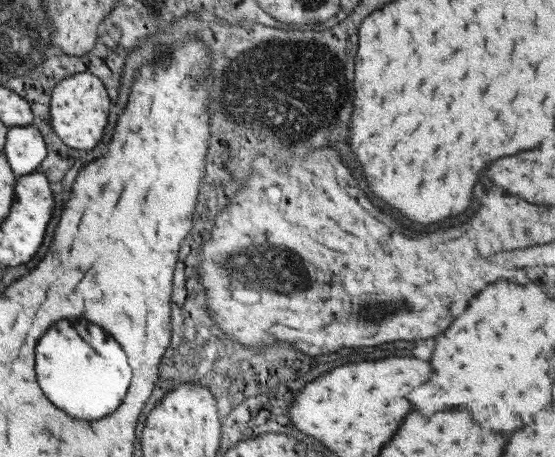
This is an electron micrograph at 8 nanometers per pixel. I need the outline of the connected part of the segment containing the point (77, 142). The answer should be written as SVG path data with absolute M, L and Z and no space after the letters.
M78 73L55 85L50 101L50 123L58 137L68 147L74 149L94 149L106 131L108 113L110 113L110 97L104 84L96 75Z

